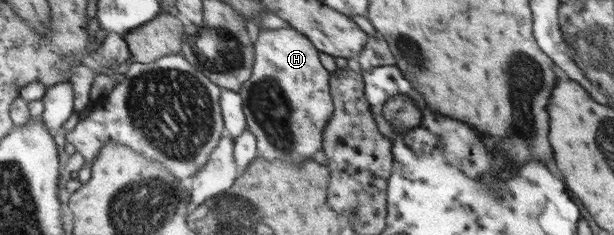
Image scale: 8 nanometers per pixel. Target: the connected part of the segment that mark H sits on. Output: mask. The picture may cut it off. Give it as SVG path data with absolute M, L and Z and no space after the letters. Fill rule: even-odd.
M290 26L278 29L262 29L254 36L254 68L249 81L246 81L241 89L241 94L244 100L244 112L246 113L248 128L254 133L256 138L256 147L258 157L266 158L267 160L286 160L292 163L300 163L304 159L308 159L312 153L316 153L320 149L320 133L324 129L324 125L330 118L332 113L332 100L328 95L328 71L318 63L318 50L305 34L298 33L297 30Z

